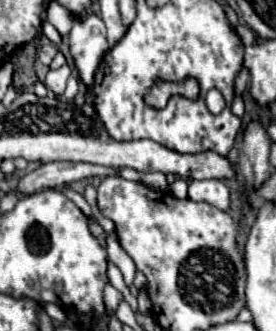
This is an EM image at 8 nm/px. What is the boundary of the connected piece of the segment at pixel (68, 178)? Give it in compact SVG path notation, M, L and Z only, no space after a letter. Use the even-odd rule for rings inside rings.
M46 162L34 172L26 174L18 188L22 194L34 194L34 190L46 190L46 188L62 188L64 184L84 180L84 178L106 178L106 176L118 176L118 168L110 166L98 166L98 164L72 164L72 162Z

